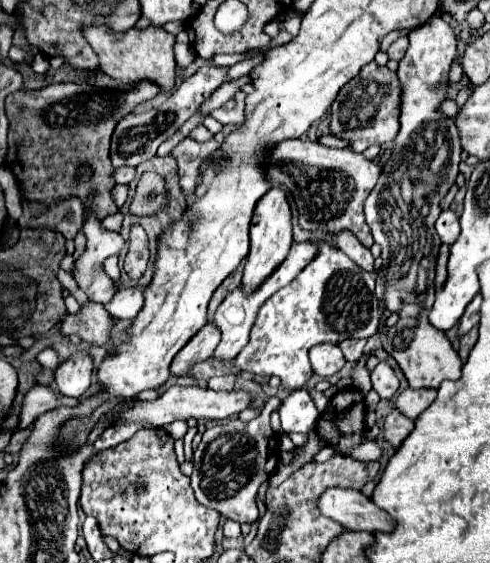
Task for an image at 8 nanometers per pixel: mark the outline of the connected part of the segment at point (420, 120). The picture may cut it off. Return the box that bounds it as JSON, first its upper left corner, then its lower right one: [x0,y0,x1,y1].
[364,17,462,389]

